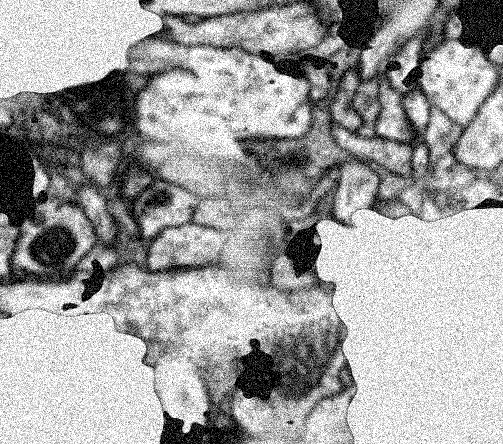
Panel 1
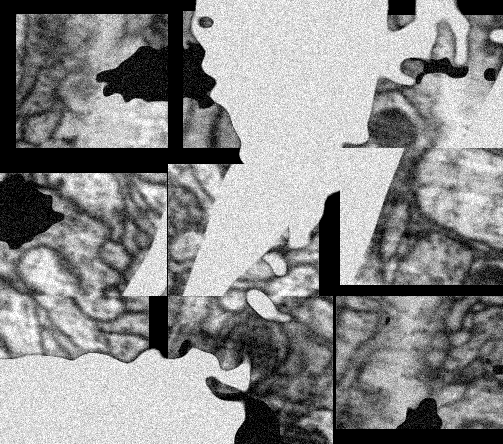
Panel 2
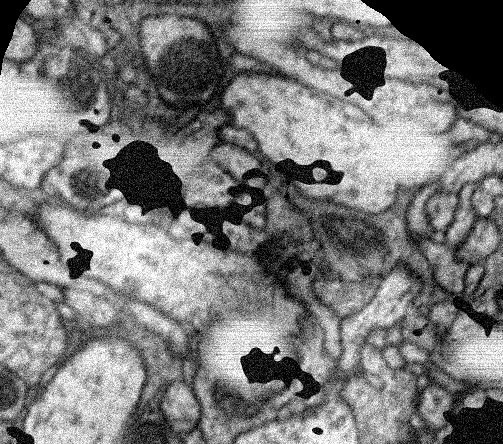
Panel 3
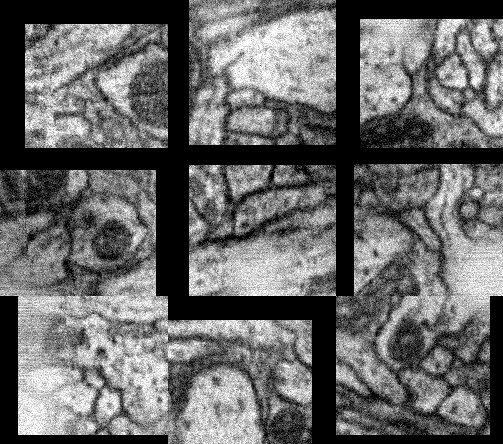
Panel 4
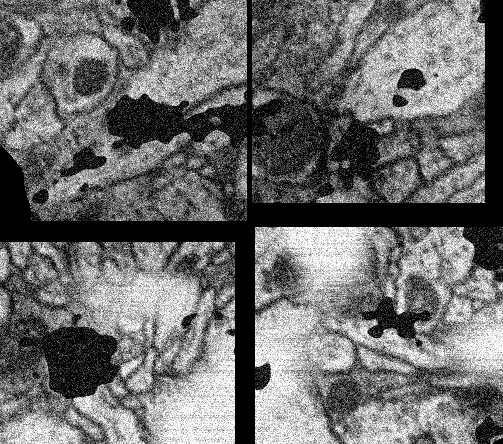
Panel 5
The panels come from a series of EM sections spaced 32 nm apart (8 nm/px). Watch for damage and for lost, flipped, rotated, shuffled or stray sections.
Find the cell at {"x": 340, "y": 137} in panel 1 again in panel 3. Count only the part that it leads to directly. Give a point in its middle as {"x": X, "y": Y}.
{"x": 449, "y": 275}

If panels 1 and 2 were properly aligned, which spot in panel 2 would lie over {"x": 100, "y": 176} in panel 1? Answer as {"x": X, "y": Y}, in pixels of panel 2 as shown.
{"x": 321, "y": 354}

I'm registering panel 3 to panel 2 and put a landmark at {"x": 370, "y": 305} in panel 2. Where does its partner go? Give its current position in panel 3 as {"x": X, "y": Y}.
{"x": 469, "y": 286}

